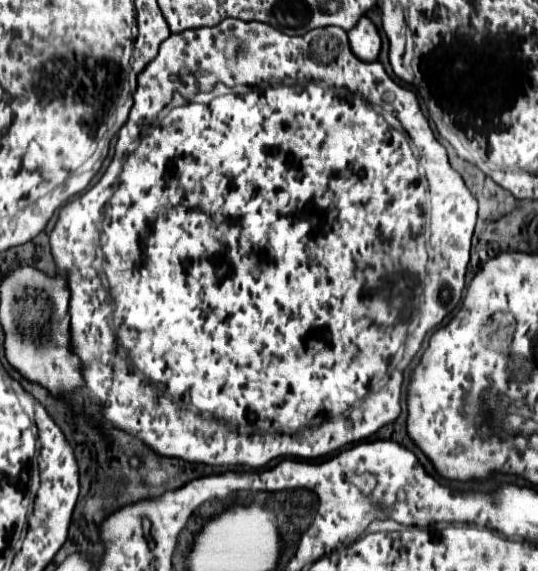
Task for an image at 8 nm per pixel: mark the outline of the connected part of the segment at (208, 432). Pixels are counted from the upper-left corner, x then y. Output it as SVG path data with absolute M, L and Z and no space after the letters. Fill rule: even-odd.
M226 18L212 28L194 28L180 34L170 34L160 48L162 50L158 56L138 74L138 88L134 92L130 118L117 137L110 141L108 155L100 164L101 169L94 176L82 178L90 178L88 185L92 188L66 206L62 204L60 214L54 214L48 222L52 222L52 230L48 224L45 228L46 234L50 235L54 262L60 274L68 276L68 286L72 292L72 350L82 360L82 376L88 398L100 406L104 404L102 416L108 422L136 436L158 454L210 466L262 468L280 456L322 458L346 444L368 438L378 428L398 418L404 368L418 352L426 332L434 330L462 298L466 266L470 260L470 240L478 210L476 198L466 188L462 176L448 164L446 148L438 146L438 140L434 138L428 120L420 110L415 92L396 83L386 74L380 62L358 60L352 54L348 36L342 28L314 28L304 36L286 36L264 22ZM228 40L234 40L236 44L236 52L232 56L226 52ZM218 82L226 86L246 84L252 90L248 94L220 96L210 104L186 104L170 110L170 114L156 122L158 114L172 100L174 92L190 102L198 92L210 92L210 88L214 88ZM387 113L396 117L404 130L394 130L382 116ZM410 222L416 222L420 230L410 230ZM118 348L124 348L130 360L118 354Z

